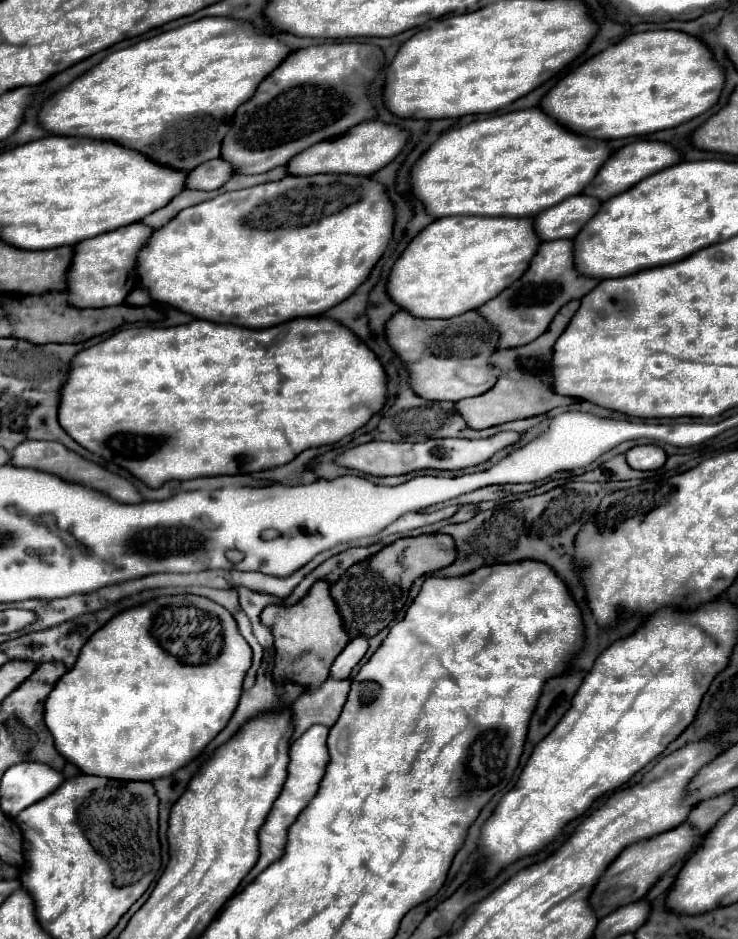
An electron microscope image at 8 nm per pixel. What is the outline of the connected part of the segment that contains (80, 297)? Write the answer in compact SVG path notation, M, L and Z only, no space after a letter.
M141 222L117 228L113 232L87 238L73 246L73 266L69 268L67 298L73 308L105 308L119 306L125 302L127 294L137 286L135 276L135 256L145 246L153 228Z

